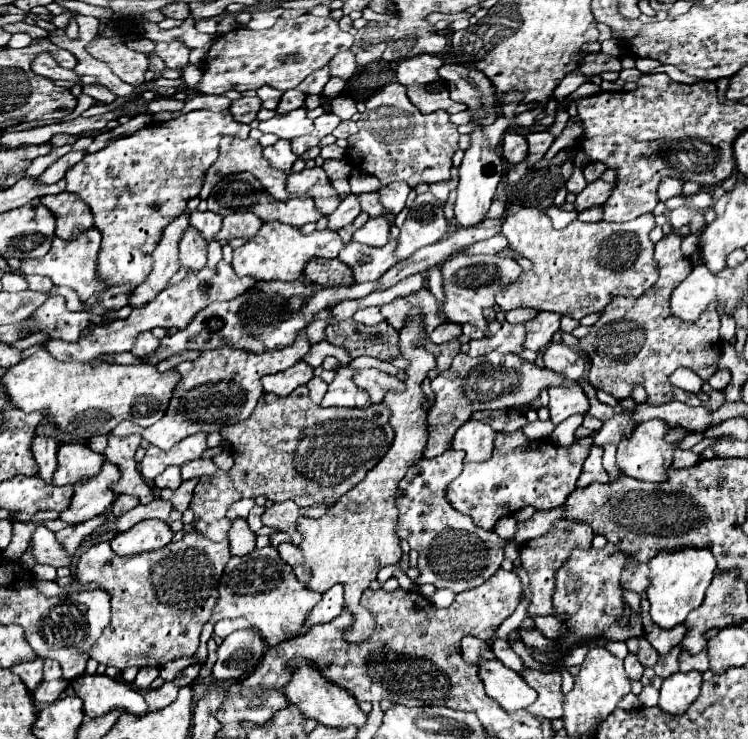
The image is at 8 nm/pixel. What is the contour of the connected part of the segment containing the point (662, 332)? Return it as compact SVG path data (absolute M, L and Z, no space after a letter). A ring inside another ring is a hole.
M671 232L655 244L655 260L659 270L659 280L641 298L615 298L607 310L601 312L599 320L593 324L591 332L579 340L579 348L591 358L589 382L595 390L603 390L617 400L627 398L635 384L643 384L647 390L647 402L651 406L661 406L667 402L683 402L689 406L703 406L707 410L717 410L725 402L723 392L713 392L707 380L715 374L721 358L719 340L719 314L715 306L709 306L695 322L683 322L671 314L671 292L687 274L691 274L691 260L681 252L683 236ZM677 368L691 368L703 380L703 392L709 396L707 402L699 396L675 388L669 376Z

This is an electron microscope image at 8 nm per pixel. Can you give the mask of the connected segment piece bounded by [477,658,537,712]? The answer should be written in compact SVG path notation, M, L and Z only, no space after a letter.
M479 658L479 678L483 680L485 692L497 700L507 712L527 708L537 700L537 692L527 686L527 682L499 660Z

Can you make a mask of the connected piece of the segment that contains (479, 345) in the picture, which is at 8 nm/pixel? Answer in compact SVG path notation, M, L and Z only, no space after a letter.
M493 320L489 322L489 334L481 340L469 342L469 356L485 356L493 350L497 352L521 352L525 340L523 324L509 324Z

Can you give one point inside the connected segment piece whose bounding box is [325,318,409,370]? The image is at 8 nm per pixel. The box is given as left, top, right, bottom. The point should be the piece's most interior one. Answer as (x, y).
(381, 342)

